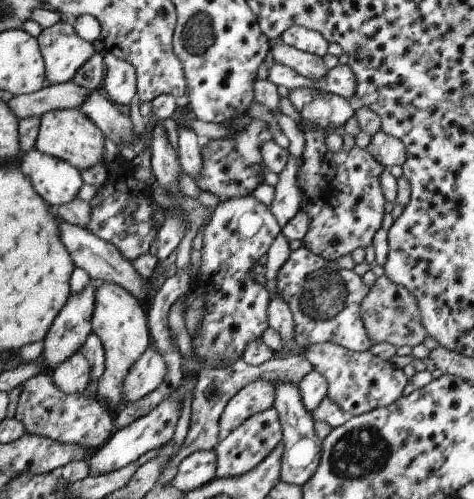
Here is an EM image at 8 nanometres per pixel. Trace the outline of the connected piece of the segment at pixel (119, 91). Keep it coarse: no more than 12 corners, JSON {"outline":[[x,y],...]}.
{"outline":[[103,53],[101,90],[116,104],[130,105],[137,95],[134,66]]}

